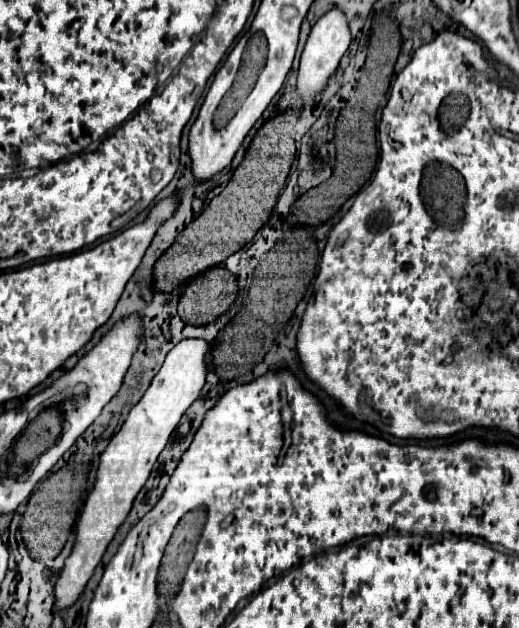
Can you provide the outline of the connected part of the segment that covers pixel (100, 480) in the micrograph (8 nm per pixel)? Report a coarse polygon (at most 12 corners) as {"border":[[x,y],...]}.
{"border":[[175,344],[101,454],[55,600],[71,606],[199,398],[213,344]]}

